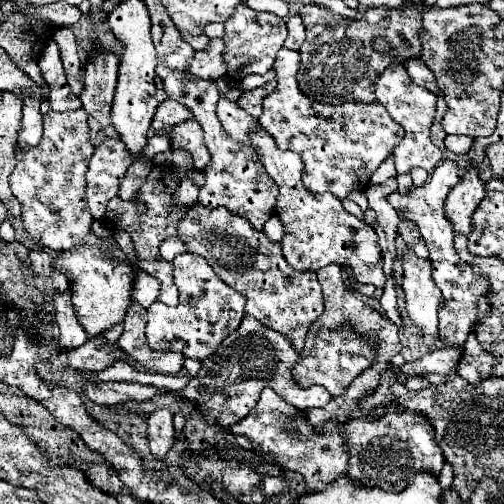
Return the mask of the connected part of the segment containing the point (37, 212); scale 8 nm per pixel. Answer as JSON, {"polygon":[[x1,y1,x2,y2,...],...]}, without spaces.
{"polygon":[[78,109,78,111,66,111,66,113,46,113,44,115,44,137,42,141,28,149,28,151,18,151,16,153,16,167,10,175,10,189,14,193,14,197,20,201,22,205,22,225,26,229,26,233,34,239,34,243,46,247,46,249,70,249,74,245,90,245,102,246,105,249,112,249,116,241,104,241,94,237,90,233,90,225,92,225,92,215,90,209,86,205,86,169,90,163,90,157,94,153,94,145,90,143,90,135,88,135,88,123,82,121,86,117,86,111]]}

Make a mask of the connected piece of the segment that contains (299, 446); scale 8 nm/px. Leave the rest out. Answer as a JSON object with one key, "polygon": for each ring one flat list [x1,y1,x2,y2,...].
{"polygon":[[266,387,262,389,254,409,242,421,234,423,230,431,254,441,270,461,274,457,274,461,280,461,282,467,302,473,306,481,306,493,318,493,326,489,330,481,336,481,338,477,342,477,342,473,346,473,348,453,340,427,340,423,330,421,324,425,322,433,316,433,308,423,304,411,288,405,270,387]]}

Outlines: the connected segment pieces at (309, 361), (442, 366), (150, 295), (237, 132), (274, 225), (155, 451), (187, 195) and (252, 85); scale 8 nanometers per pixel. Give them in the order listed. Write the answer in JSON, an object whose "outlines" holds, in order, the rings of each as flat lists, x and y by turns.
{"outlines":[[[340,325,338,329,320,329,316,333,316,345,310,351,308,357,298,357,292,369,292,379,298,387,306,389,312,385,322,385,328,389,330,397,338,397,346,391,346,387,362,373,366,371,374,359,378,349,378,335,374,331,370,333,358,333,350,325]],[[442,347,438,351,432,351,428,355,424,355,418,361,412,363,404,363,402,371,406,377,416,377,416,375,424,375,424,373,440,373,440,375,450,375,456,371,456,365,462,357,462,349,460,347]],[[138,269,138,275,136,275,136,283,134,283,134,291,132,291,132,297,136,303,140,303,144,309,148,309,156,297,158,297,158,281,154,277,148,277,144,271]],[[220,99,220,101,218,101,216,113,218,113,218,119,220,119,224,131,226,131,232,139,236,139,236,141,252,147,252,145,250,145,248,131,258,125,258,121,256,121,252,115,248,115,244,109,240,109,236,103,232,103,232,101,228,101,228,99]],[[272,215,272,217,266,221,264,233,266,233,266,237,268,237,270,241,274,241,274,243,280,243,280,241,282,241,282,223,278,221,276,215]],[[160,409,148,417,148,447,154,459,164,459,174,443,172,411]],[[184,179,184,181,180,183,180,187,178,187,174,205,194,205,194,203,196,203,196,197,198,197,196,185,192,185,190,179]],[[270,69,266,75,248,75,248,77,244,77,244,79,240,81,240,87,242,87,244,91,252,91,252,89,256,89,256,87,266,85,266,83,272,81,272,79,274,79,274,71]]]}

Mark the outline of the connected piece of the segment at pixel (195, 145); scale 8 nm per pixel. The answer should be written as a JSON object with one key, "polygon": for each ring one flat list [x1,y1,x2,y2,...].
{"polygon":[[188,119,176,127,170,129,170,149,184,149,192,155,194,161,194,169,202,171,206,167,206,163,210,161,210,153,204,145,204,137,202,137,202,127,198,125,198,121]]}

